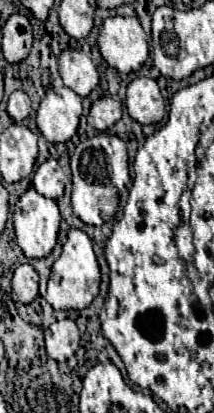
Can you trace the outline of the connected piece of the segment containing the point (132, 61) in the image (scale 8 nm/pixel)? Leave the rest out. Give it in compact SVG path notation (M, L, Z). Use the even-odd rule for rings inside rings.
M107 17L99 29L97 47L107 65L119 73L141 69L149 57L145 31L137 17Z

